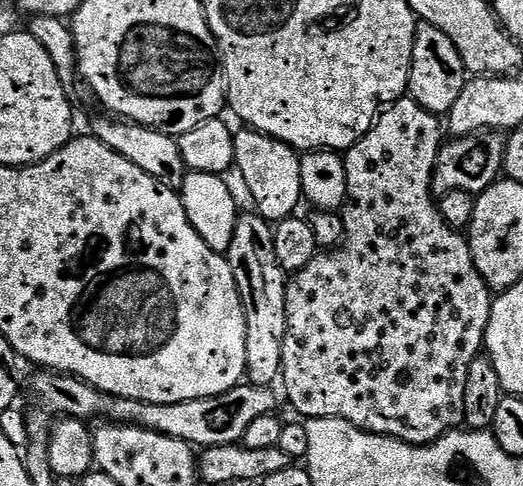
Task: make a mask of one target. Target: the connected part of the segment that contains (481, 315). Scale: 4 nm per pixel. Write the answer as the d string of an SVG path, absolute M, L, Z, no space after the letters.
M405 96L385 109L377 117L372 129L366 132L366 136L362 136L362 140L355 142L343 155L346 168L346 197L342 207L344 241L339 248L317 252L314 260L310 260L310 264L303 266L297 274L291 275L285 285L286 336L282 344L279 381L284 382L284 394L288 397L289 404L301 414L297 414L301 419L341 418L354 424L359 430L396 438L411 446L428 446L463 423L466 372L470 372L470 364L474 359L481 357L494 294L482 280L474 264L467 237L446 224L432 193L432 173L442 145L440 126L442 130L442 122L437 115L422 108L422 104L418 104L410 96Z

